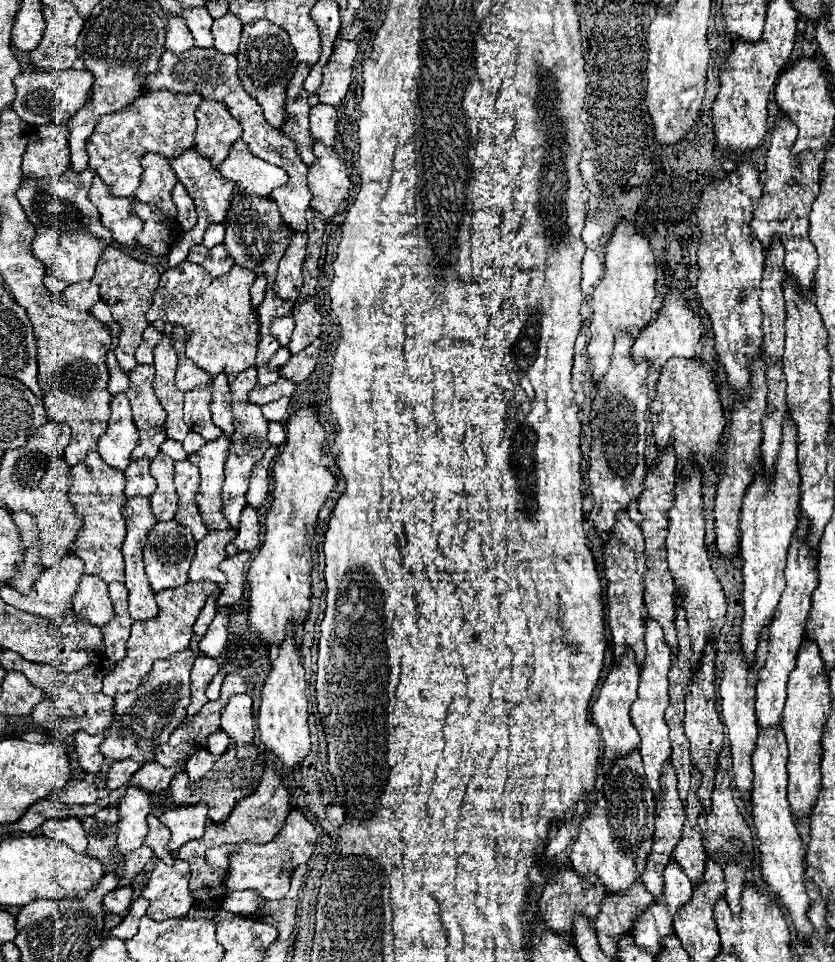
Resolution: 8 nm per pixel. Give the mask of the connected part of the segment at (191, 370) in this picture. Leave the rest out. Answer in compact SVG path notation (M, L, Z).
M184 358L178 362L178 370L176 370L176 388L182 392L188 392L200 384L210 384L212 378L208 376L208 372L204 372L202 368L198 368L192 360Z

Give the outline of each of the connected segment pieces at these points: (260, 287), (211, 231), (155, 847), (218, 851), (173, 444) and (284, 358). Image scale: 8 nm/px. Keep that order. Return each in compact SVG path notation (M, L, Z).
M258 276L256 282L252 284L252 288L250 288L250 296L252 296L252 308L254 308L254 310L258 310L258 306L262 304L264 294L266 294L266 286L268 286L266 276Z
M210 224L206 234L204 234L204 246L206 248L214 248L216 244L222 244L224 240L224 226L222 224Z
M148 816L148 834L146 834L146 838L144 838L144 844L146 846L150 846L152 848L152 852L162 860L162 862L166 862L166 864L172 864L172 860L174 860L174 854L170 854L168 852L168 842L170 842L170 832L168 832L168 828L156 818L156 816Z
M224 844L220 848L212 848L206 852L206 862L216 870L228 870L228 856L232 856L232 852L236 850L238 850L236 844Z
M168 438L164 444L162 444L162 448L160 448L164 454L168 454L172 460L184 460L188 454L184 452L184 448L182 448L182 442L176 442L176 440L172 440L172 438Z
M282 346L274 356L272 356L272 360L270 360L270 368L272 370L278 370L280 366L284 366L286 362L288 362L288 358L290 358L292 354L290 354L290 350L286 348L286 346Z

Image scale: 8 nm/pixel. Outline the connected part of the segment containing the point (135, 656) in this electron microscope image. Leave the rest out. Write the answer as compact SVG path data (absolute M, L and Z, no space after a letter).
M188 580L180 588L170 588L162 590L156 594L156 604L160 608L160 614L152 620L144 622L134 622L132 624L132 634L128 638L128 656L120 662L116 662L116 670L104 678L104 688L102 692L106 696L116 696L118 692L132 692L138 688L142 678L152 670L152 664L160 658L168 658L176 652L182 652L188 648L190 638L192 638L192 624L196 622L200 610L204 608L204 602L212 592L220 592L220 586L212 582L192 582Z

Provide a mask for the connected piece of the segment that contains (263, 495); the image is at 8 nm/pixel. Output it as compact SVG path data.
M250 480L250 488L248 488L248 492L246 492L246 502L248 502L248 506L260 508L260 506L266 502L268 492L270 492L270 484L268 484L268 482L252 484L252 480Z

